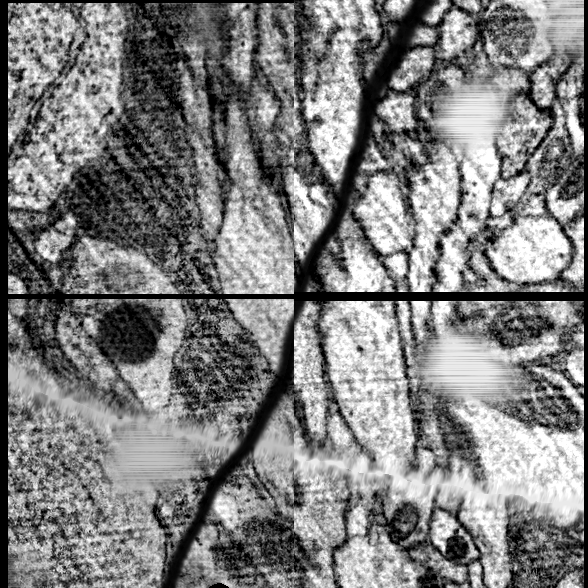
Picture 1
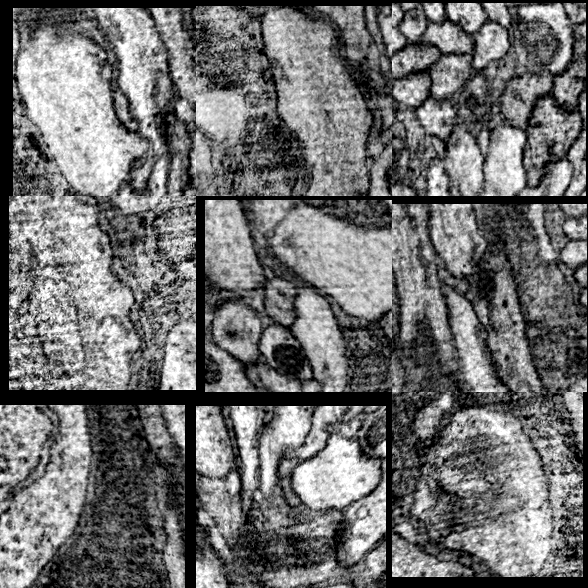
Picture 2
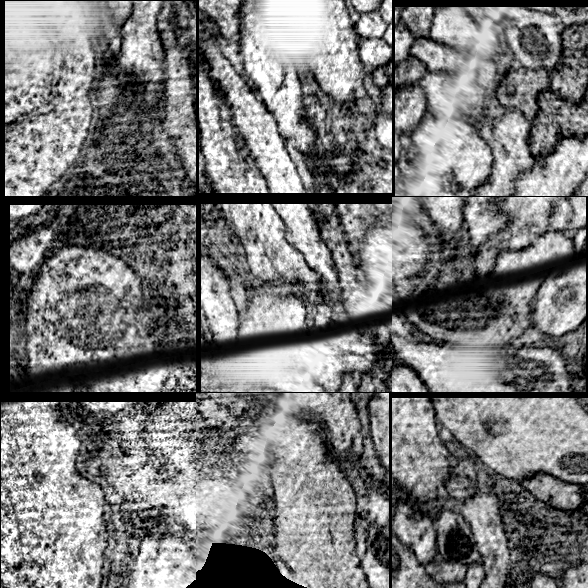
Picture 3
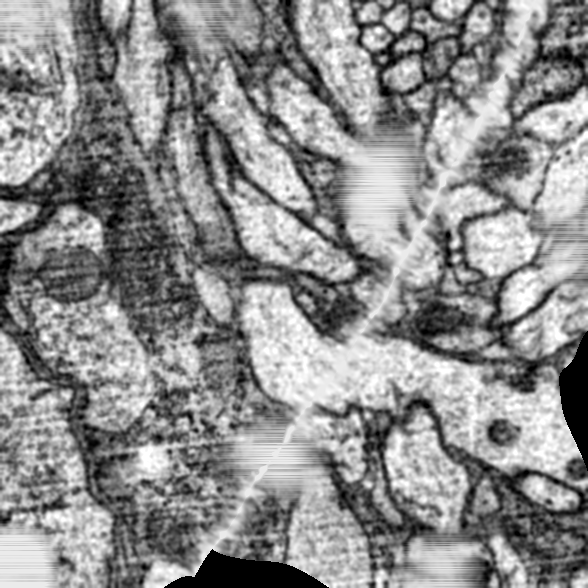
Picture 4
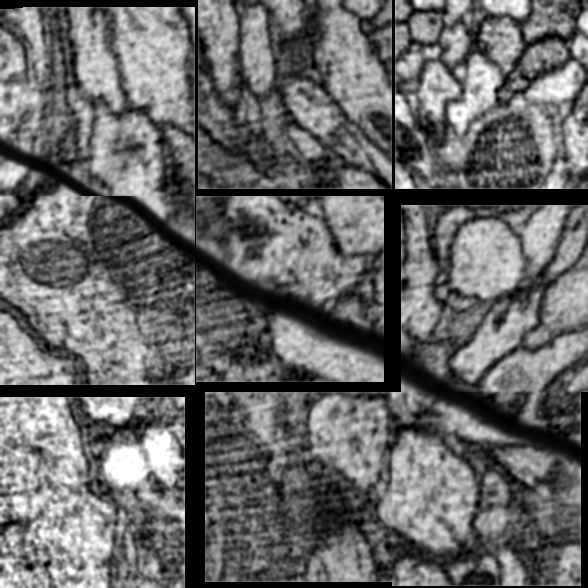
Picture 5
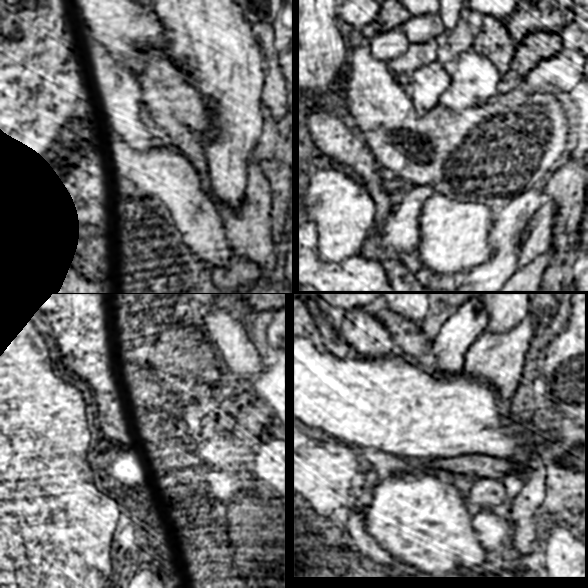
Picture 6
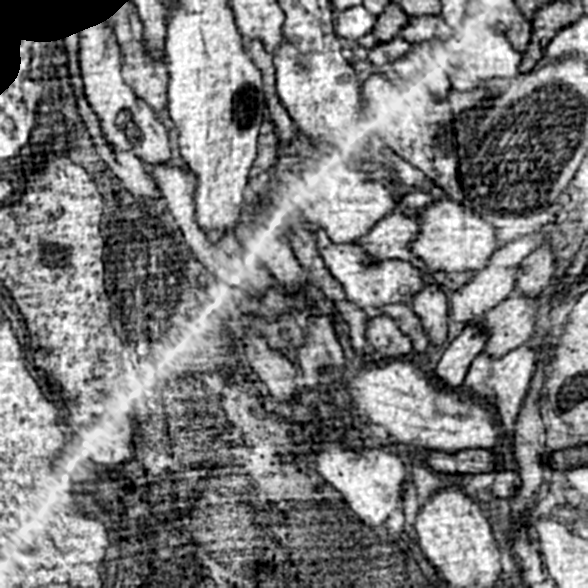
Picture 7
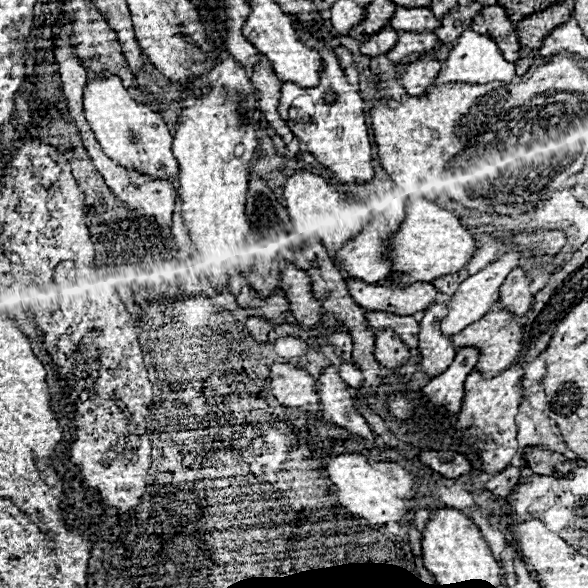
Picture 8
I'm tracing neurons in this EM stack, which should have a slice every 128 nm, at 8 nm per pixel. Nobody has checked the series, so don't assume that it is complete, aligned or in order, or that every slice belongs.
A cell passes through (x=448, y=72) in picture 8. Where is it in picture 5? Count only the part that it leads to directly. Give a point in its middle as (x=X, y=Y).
(x=484, y=76)

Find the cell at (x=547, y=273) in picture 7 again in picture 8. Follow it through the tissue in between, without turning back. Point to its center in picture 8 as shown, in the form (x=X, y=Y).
(x=515, y=296)

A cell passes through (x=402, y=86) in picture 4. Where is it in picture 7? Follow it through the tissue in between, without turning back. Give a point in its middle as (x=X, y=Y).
(x=389, y=53)

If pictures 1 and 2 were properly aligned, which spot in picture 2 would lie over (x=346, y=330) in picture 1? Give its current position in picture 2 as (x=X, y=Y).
(x=191, y=140)

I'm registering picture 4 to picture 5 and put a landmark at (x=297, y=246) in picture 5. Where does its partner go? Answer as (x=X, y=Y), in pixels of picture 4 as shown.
(x=311, y=254)

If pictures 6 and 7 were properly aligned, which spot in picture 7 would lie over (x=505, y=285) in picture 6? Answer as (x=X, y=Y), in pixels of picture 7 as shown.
(x=518, y=293)

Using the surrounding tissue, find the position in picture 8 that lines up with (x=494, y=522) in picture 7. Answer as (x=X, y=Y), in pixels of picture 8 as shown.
(x=489, y=527)

